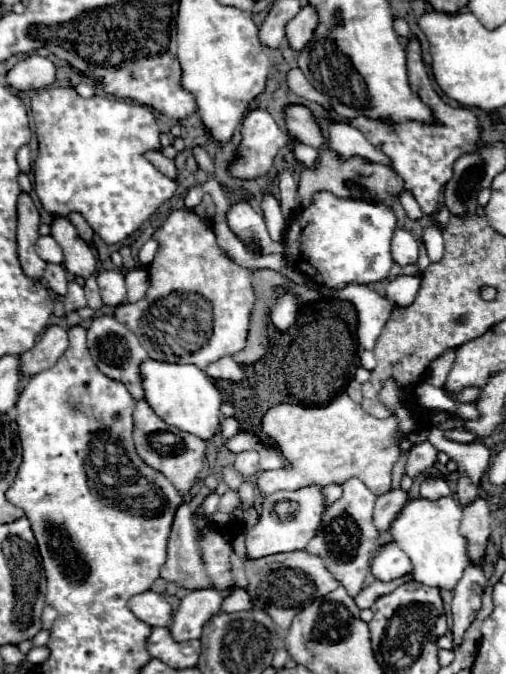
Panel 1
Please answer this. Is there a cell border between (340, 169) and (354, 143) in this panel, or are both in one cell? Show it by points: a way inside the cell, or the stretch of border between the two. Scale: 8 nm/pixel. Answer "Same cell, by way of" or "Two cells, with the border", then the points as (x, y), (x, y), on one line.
Two cells, with the border (329, 149), (334, 150), (344, 159), (362, 156), (367, 158), (367, 160), (392, 167)

